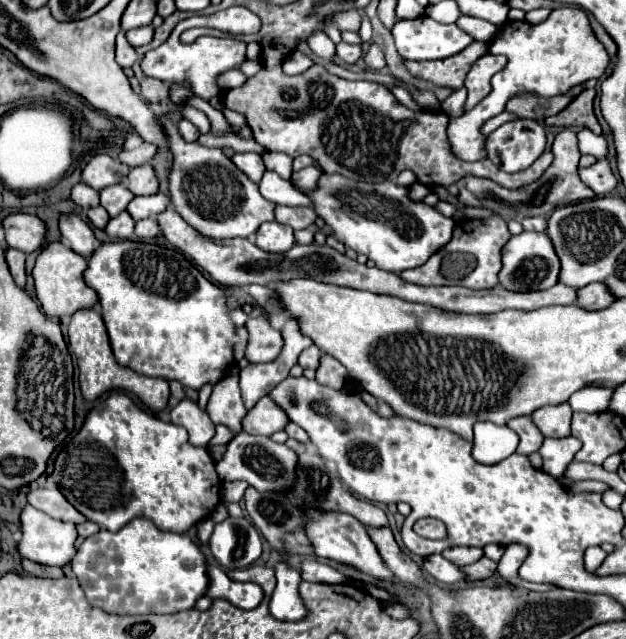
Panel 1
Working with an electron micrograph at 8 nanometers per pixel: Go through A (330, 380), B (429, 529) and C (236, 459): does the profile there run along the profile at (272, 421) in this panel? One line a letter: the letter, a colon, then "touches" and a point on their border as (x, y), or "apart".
A: apart
B: apart
C: touches (256, 434)

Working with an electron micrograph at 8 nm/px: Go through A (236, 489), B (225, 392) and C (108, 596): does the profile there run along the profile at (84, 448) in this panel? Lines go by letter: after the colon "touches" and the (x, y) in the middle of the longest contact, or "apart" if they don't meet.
A: touches (221, 491)
B: apart
C: touches (154, 523)

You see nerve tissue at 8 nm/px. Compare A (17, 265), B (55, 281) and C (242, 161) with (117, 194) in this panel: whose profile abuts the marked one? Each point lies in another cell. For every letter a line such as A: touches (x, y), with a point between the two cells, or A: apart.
A: apart
B: apart
C: apart

